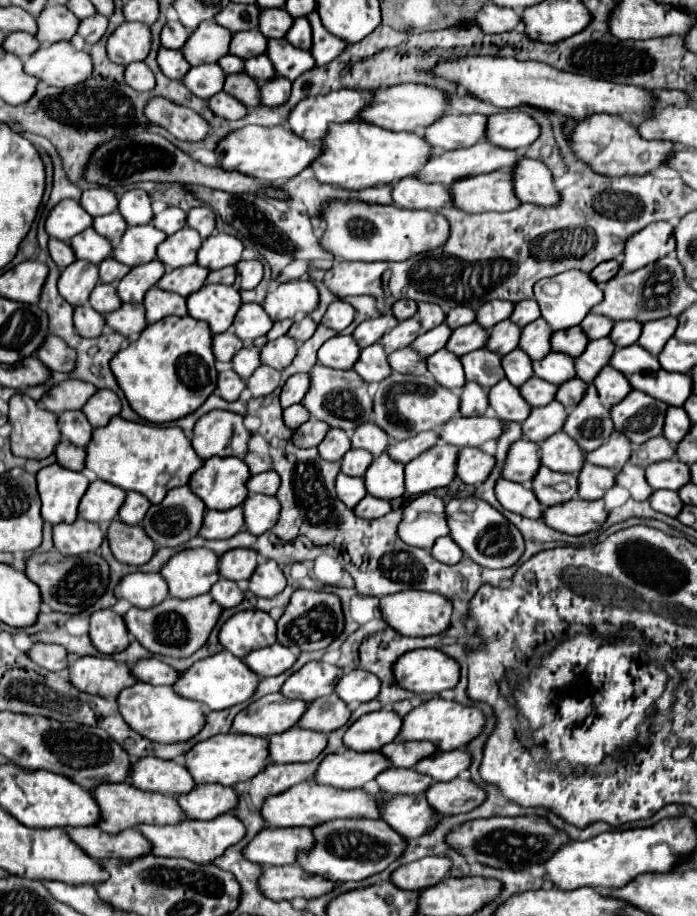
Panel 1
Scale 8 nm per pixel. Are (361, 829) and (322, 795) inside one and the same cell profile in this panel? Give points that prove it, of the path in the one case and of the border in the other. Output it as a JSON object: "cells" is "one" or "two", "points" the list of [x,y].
{"cells":"two","points":[[312,829],[316,825],[327,823],[328,821],[336,819],[359,819],[360,817],[365,817],[373,820],[379,819]]}

